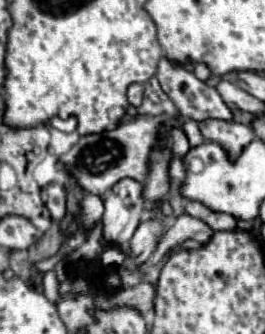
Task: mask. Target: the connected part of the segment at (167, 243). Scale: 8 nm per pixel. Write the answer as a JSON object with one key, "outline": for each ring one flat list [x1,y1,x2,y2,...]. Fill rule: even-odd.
{"outline":[[189,214,179,217,164,216,163,225,165,232,151,258,151,264,157,264,168,255,172,248,181,245,188,239,193,238,193,240,205,244,213,236,213,230,203,220,197,220]]}

